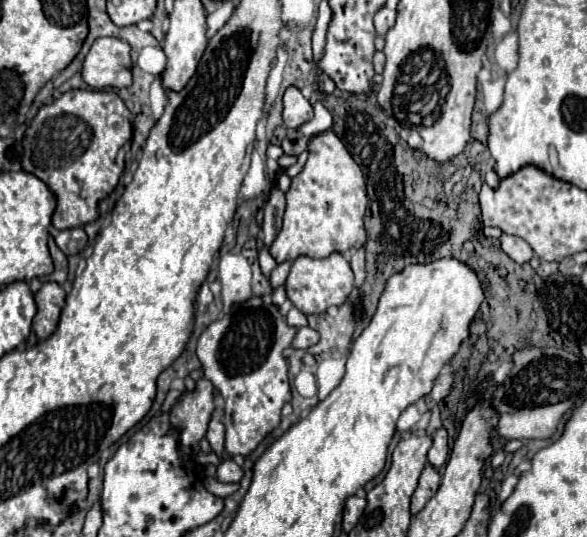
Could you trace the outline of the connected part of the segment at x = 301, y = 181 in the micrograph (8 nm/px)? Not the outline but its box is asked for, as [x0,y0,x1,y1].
[271,132,367,262]

